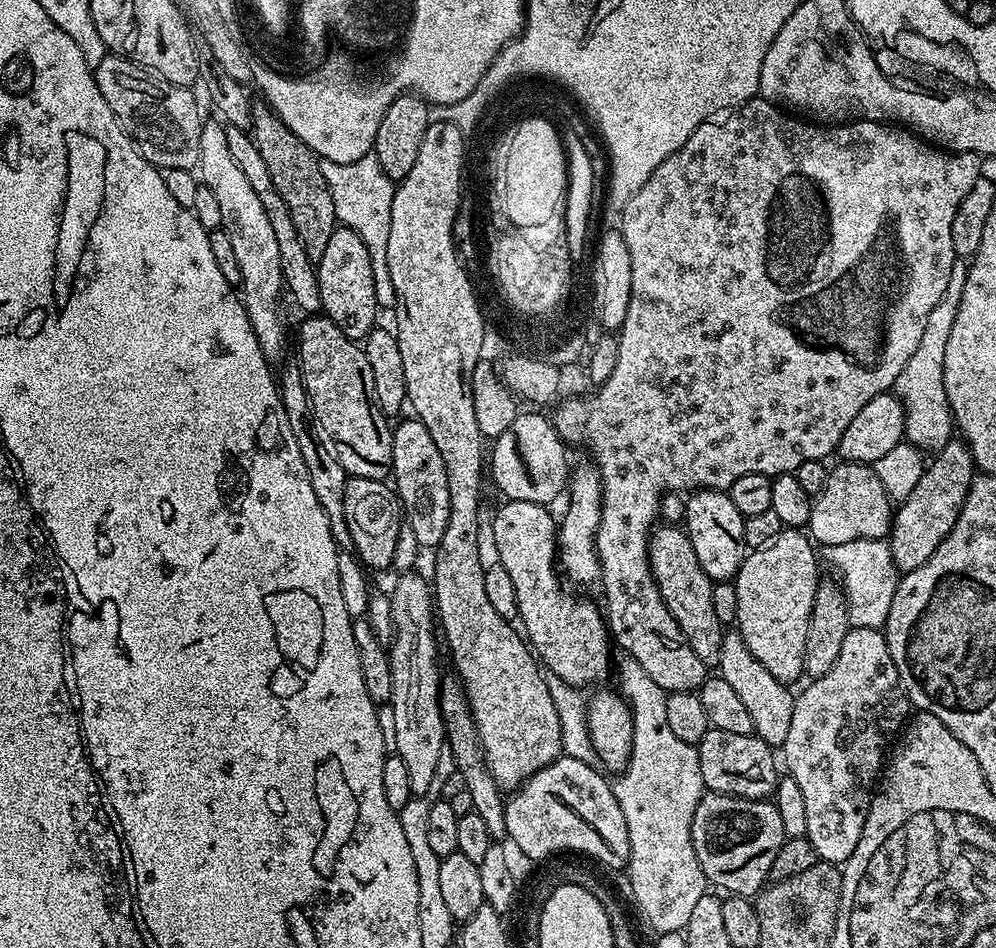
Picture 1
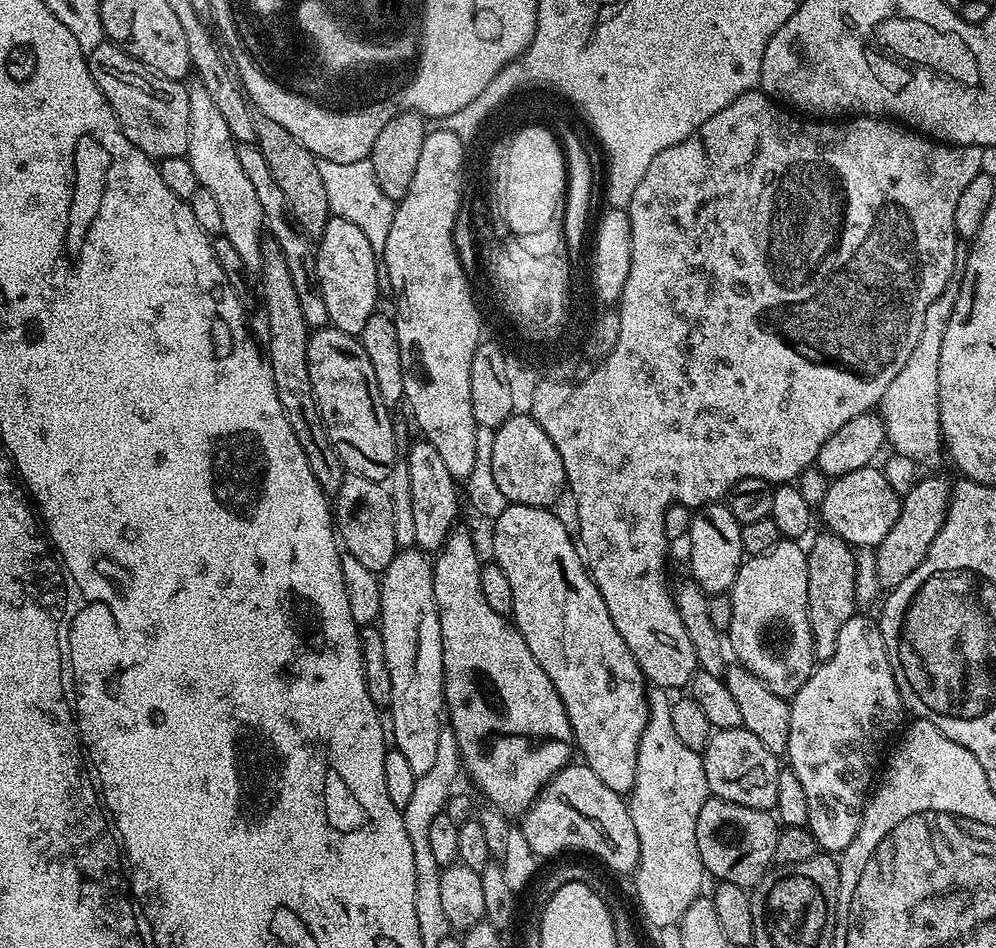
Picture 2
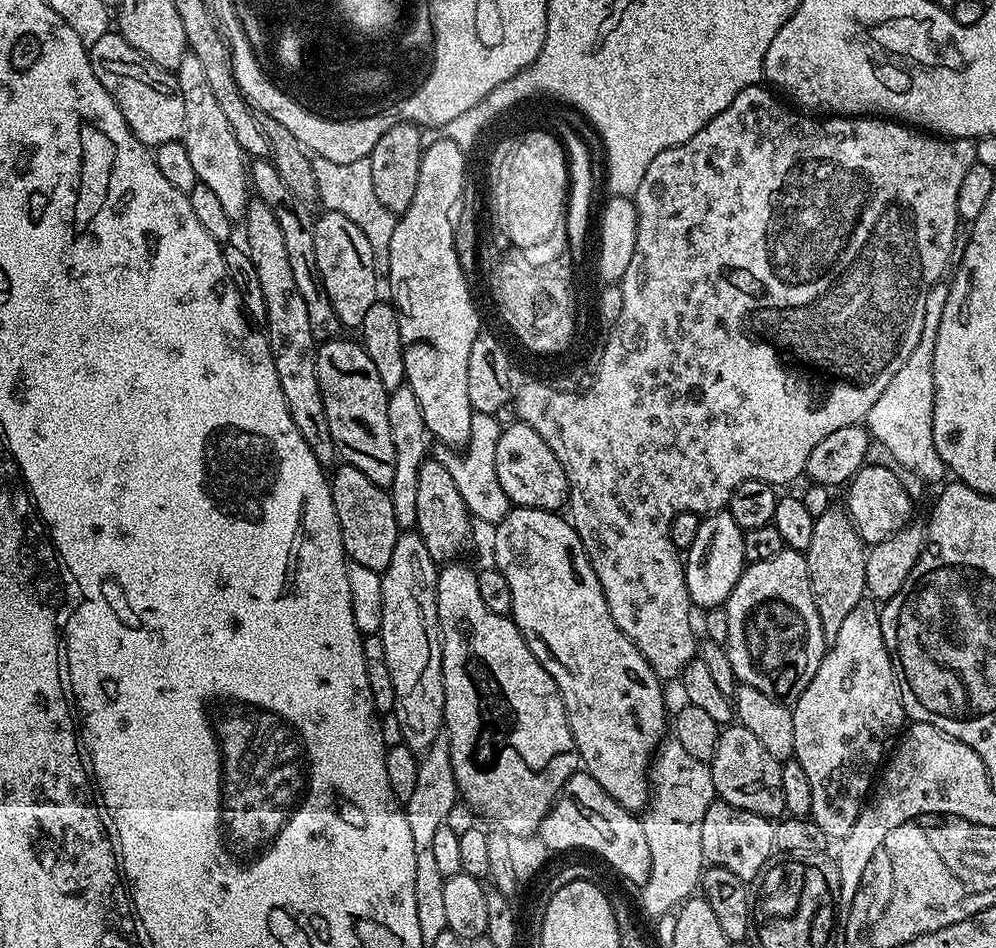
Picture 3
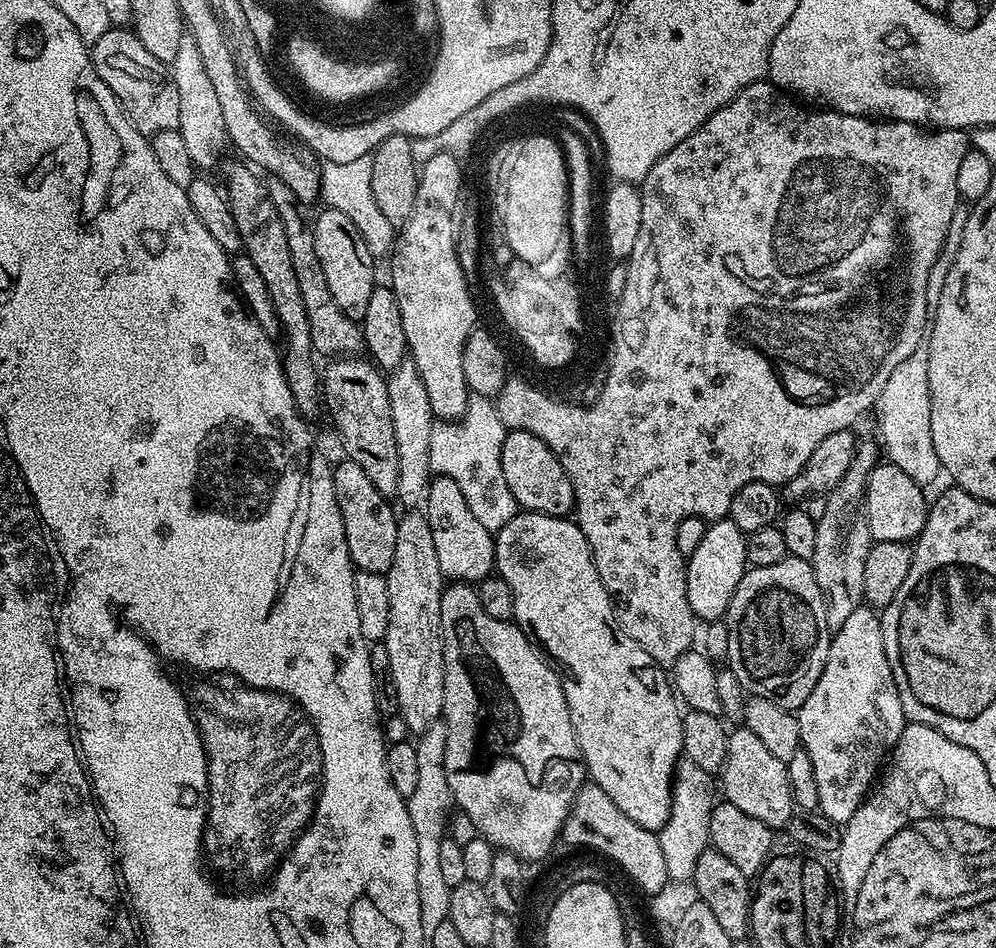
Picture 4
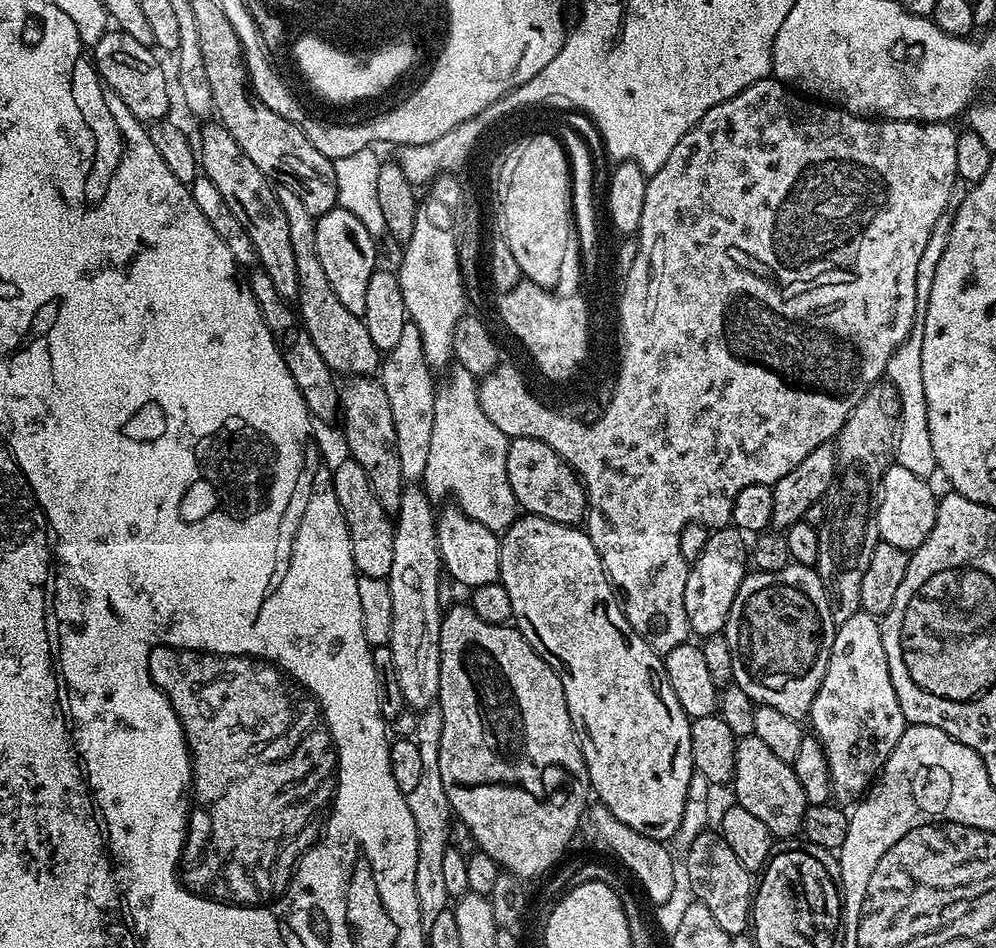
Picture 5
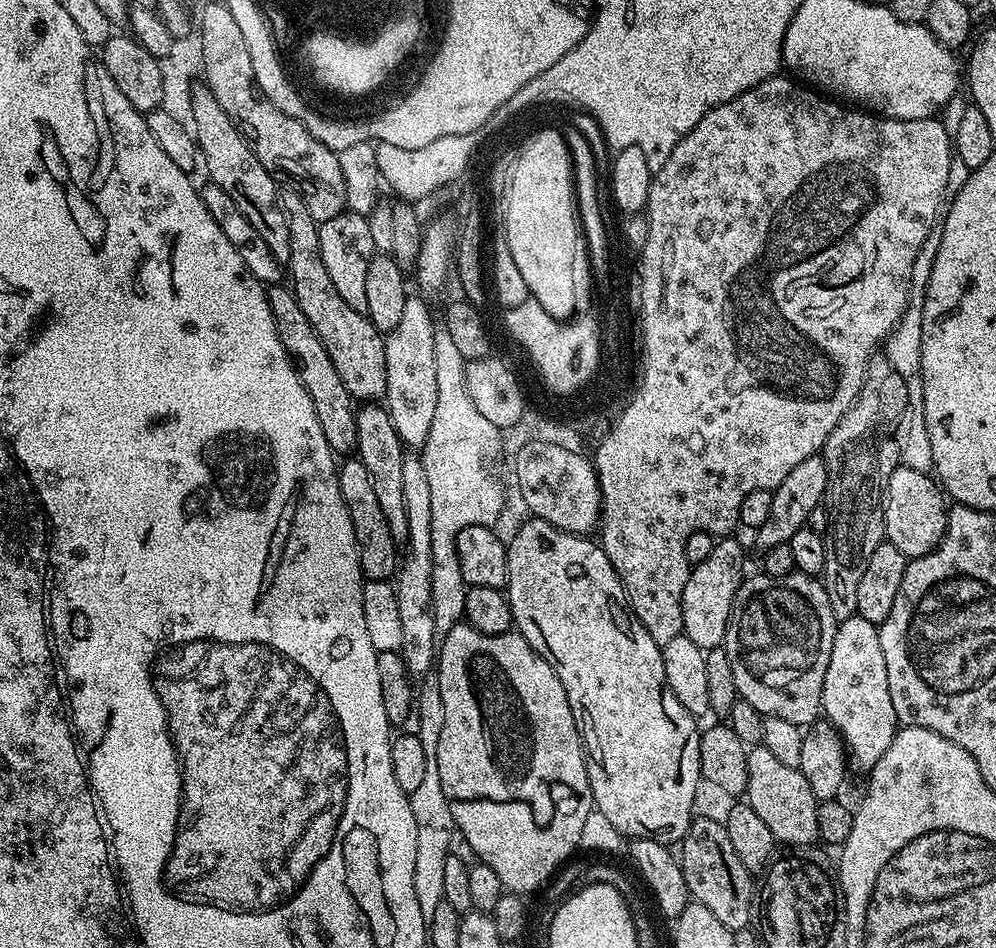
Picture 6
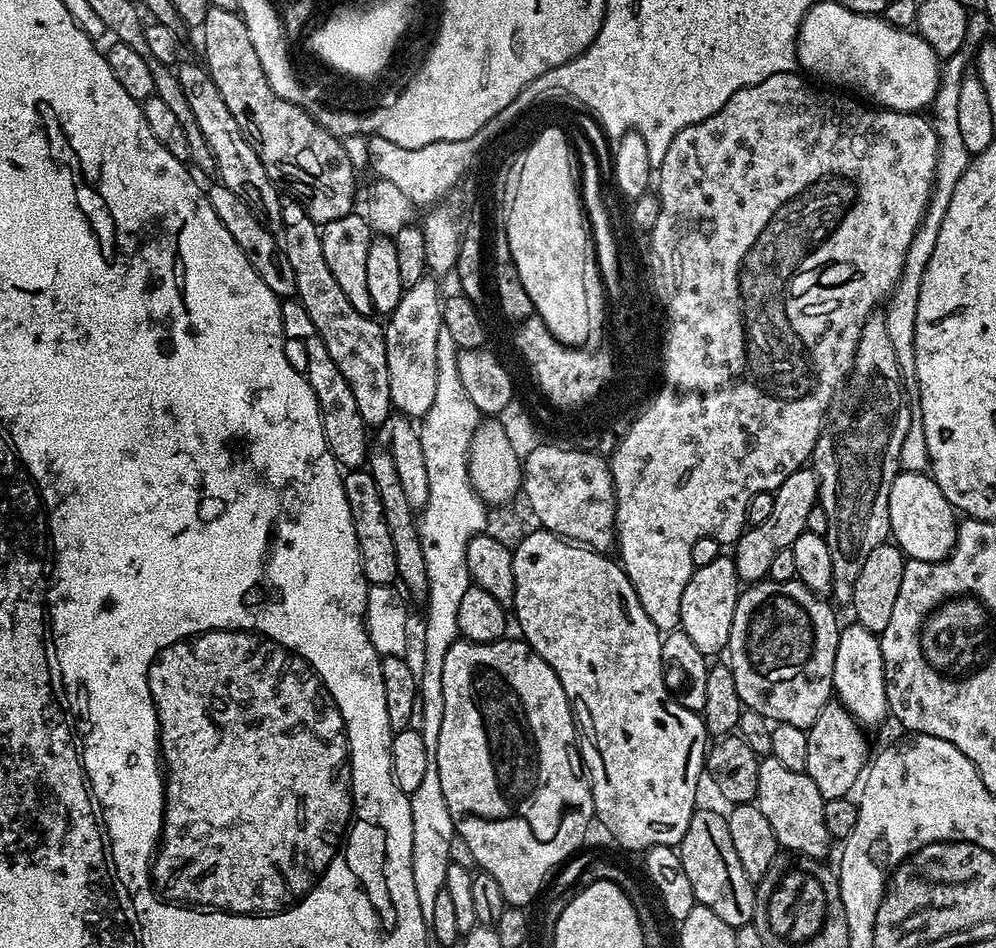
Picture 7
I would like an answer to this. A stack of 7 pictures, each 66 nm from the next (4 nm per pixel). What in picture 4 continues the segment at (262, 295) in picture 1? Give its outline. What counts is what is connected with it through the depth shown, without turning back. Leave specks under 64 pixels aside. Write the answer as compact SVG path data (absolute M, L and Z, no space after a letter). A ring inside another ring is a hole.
M187 30L178 41L178 50L174 53L170 71L174 78L174 86L178 89L180 133L197 169L208 170L204 168L214 167L220 160L220 151L229 147L226 121L222 119L222 105L219 104L218 94L206 75L198 45L194 42L194 34Z

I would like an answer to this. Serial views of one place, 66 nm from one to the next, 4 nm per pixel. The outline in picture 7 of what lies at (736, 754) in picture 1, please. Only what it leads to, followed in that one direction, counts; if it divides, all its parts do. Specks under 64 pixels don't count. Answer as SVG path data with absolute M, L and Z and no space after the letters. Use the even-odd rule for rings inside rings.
M772 755L761 759L754 803L758 810L762 810L766 822L770 822L776 843L781 849L798 856L809 856L811 860L825 859L830 837L826 830L824 802L824 795L818 790L818 786L814 786L807 772L789 770Z

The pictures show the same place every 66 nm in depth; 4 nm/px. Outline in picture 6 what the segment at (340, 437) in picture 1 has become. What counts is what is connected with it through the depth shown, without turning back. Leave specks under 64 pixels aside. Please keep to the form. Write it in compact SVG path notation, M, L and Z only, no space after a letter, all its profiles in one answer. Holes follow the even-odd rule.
M368 402L357 407L355 455L366 466L370 474L370 482L374 482L374 494L378 498L378 506L386 518L386 526L390 526L390 534L398 546L407 545L408 527L406 526L406 498L402 495L402 466L406 450L400 443L394 430L394 422L388 416L387 407L376 402Z

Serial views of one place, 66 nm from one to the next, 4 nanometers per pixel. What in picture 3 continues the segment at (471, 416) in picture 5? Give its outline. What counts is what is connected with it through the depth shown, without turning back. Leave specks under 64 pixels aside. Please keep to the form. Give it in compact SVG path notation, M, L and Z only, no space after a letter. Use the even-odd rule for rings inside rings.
M475 413L470 422L470 438L462 451L457 454L452 450L444 450L438 456L442 466L450 470L450 478L454 478L454 486L458 486L458 494L462 494L462 502L466 502L469 513L477 521L485 520L489 526L499 524L510 510L506 490L502 490L502 482L498 482L498 470L494 470L494 450L502 427L501 421L498 421L496 416Z

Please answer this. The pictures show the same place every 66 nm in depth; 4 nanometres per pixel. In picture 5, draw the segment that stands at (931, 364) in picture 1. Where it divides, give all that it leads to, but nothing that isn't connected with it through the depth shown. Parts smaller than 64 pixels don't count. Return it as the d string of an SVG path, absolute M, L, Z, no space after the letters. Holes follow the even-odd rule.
M913 330L904 343L892 352L890 362L884 371L887 383L896 387L900 399L900 422L896 430L895 463L906 466L913 474L925 478L937 471L934 450L930 446L930 430L926 418L926 390L922 386L922 334Z

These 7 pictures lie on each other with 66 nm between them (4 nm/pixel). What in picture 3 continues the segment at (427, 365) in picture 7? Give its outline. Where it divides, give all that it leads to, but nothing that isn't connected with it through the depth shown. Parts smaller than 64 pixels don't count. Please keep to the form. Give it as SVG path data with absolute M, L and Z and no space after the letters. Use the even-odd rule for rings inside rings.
M407 386L395 388L388 394L388 417L390 418L390 438L394 438L394 482L390 495L394 502L394 518L402 530L416 527L418 518L418 470L429 455L428 440L430 433L422 418L422 406L418 406L418 398L414 398L414 390Z

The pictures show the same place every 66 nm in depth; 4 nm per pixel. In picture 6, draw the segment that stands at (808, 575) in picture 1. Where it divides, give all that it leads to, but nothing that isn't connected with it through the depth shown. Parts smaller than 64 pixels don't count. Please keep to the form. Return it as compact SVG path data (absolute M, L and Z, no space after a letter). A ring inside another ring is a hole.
M794 570L789 576L783 576L782 578L770 578L763 574L751 576L749 575L741 583L738 594L734 598L730 622L728 623L728 629L724 635L722 645L729 656L731 669L734 672L734 685L737 687L738 697L741 700L750 702L750 706L754 706L754 710L758 710L760 715L765 718L773 716L774 718L782 718L785 722L794 722L801 726L811 726L817 723L818 717L822 712L820 706L822 686L826 682L826 666L830 666L830 650L834 650L834 638L836 637L836 625L838 621L834 610L830 610L830 598L826 598L824 585L816 576L808 576L799 570Z

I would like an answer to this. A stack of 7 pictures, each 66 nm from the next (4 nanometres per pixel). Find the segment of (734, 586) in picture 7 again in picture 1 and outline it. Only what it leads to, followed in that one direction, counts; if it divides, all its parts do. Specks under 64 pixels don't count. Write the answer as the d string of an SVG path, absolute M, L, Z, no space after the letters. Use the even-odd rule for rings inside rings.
M701 488L693 491L684 501L686 514L683 527L690 538L690 546L694 546L694 555L698 558L698 566L714 582L732 580L736 571L742 566L746 549L744 546L744 516L730 502L727 491L715 488Z

